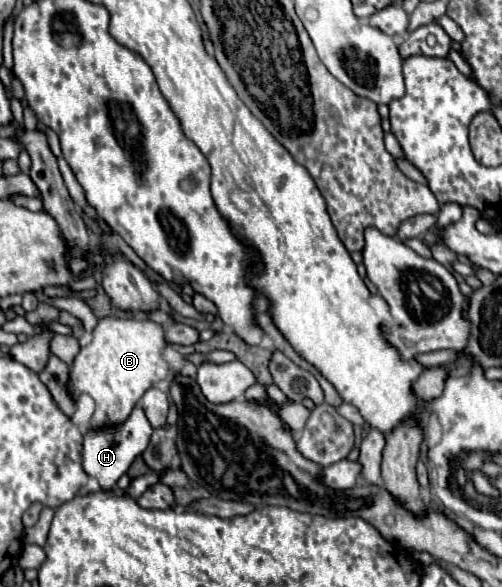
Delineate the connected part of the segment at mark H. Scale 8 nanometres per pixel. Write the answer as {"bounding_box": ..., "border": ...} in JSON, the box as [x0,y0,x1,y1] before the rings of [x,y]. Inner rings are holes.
{"bounding_box":[82,406,152,490],"border":[[[136,406],[122,424],[106,424],[100,430],[88,430],[84,434],[84,456],[82,456],[82,466],[86,474],[96,478],[102,490],[112,490],[118,478],[130,468],[132,460],[146,450],[150,442],[150,434],[152,434],[152,426],[146,420],[144,410],[140,406]]]}

